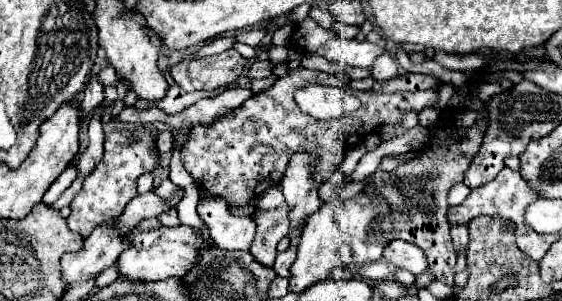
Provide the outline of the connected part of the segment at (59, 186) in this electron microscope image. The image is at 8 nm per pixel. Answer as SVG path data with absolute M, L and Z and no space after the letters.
M69 166L53 184L51 184L51 188L45 192L45 196L43 196L43 202L45 204L53 204L63 192L65 192L65 188L75 180L75 176L77 176L77 168L75 166Z

